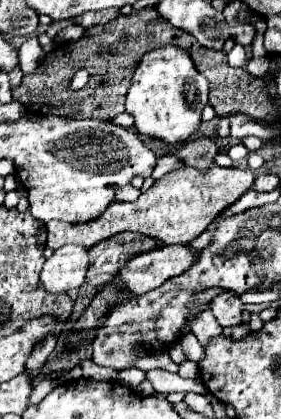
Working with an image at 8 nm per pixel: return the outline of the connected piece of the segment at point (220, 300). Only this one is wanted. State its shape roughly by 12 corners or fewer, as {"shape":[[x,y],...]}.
{"shape":[[224,291],[210,301],[222,327],[238,325],[242,301]]}

